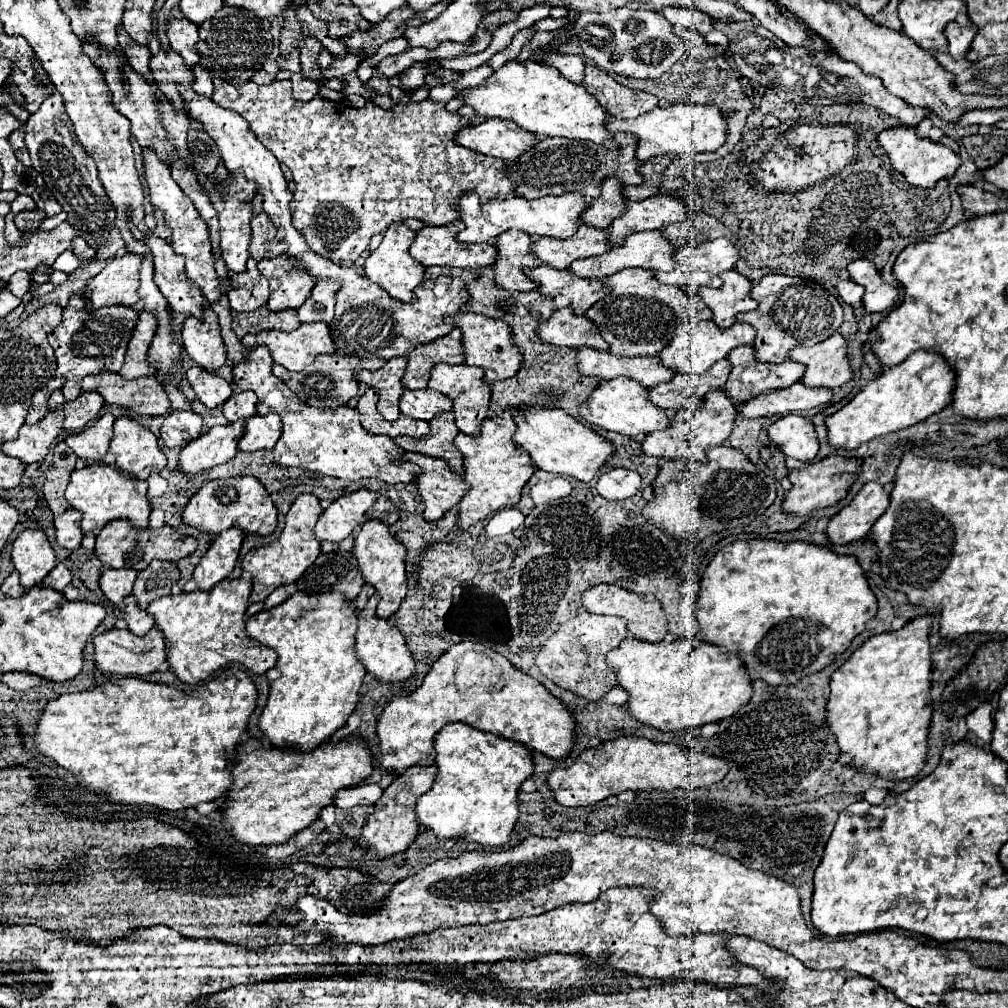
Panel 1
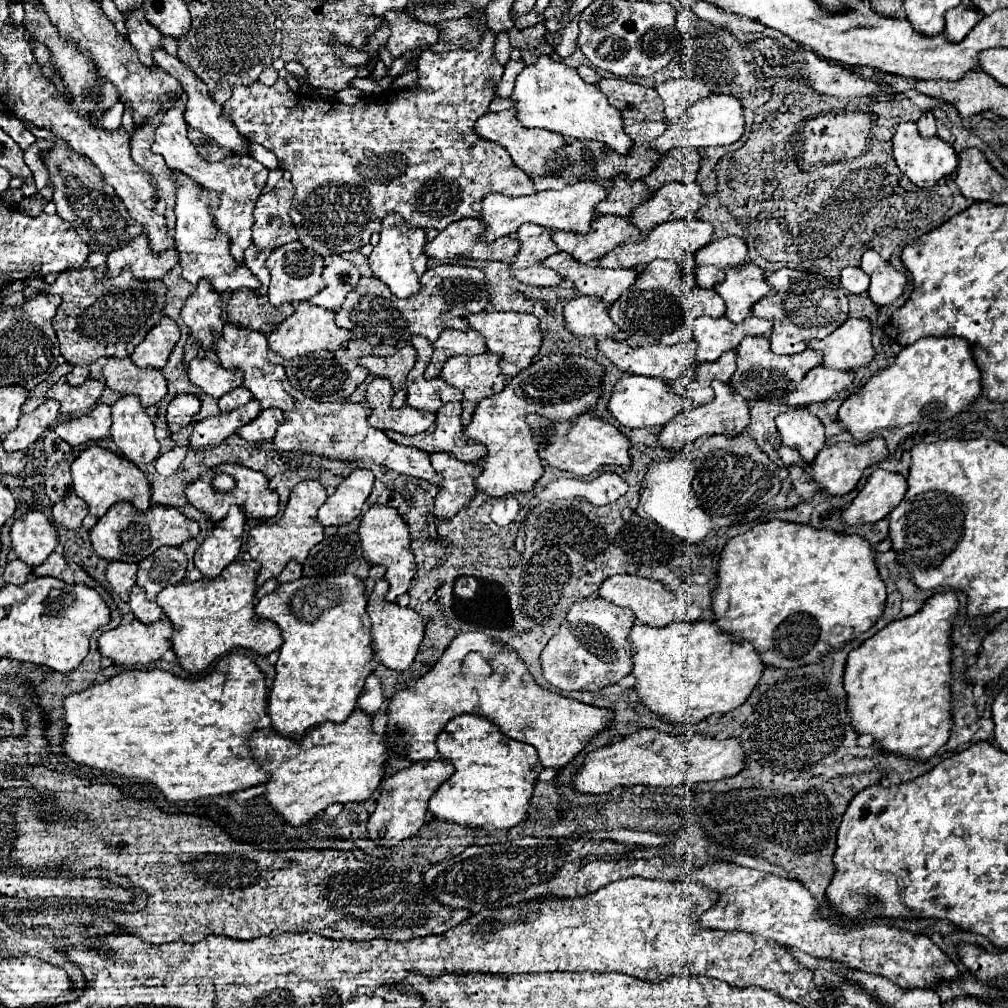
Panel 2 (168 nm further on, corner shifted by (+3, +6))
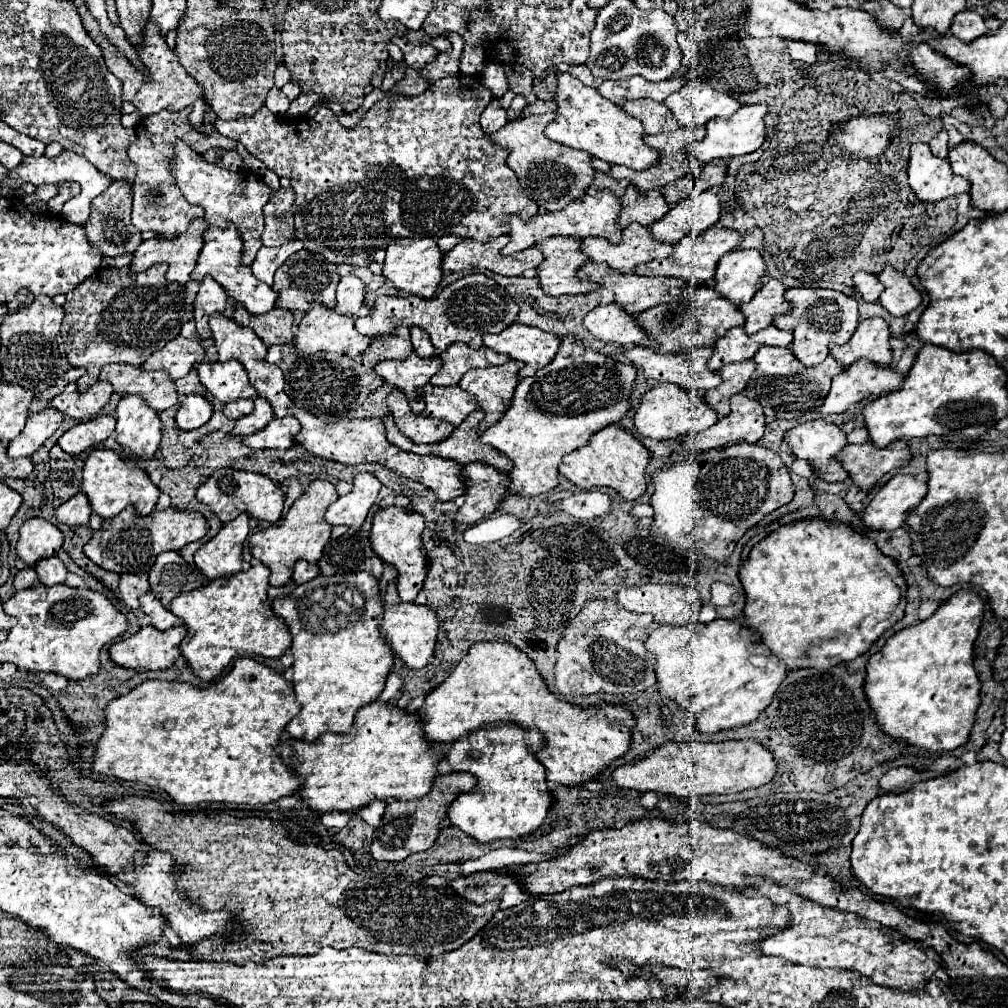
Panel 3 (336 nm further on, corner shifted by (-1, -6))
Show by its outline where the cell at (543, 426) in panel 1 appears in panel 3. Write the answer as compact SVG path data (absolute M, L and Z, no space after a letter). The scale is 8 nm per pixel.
M613 424L595 432L587 446L567 454L559 466L559 472L581 490L589 490L595 486L611 486L613 490L619 490L623 500L635 500L645 492L645 468L649 464L649 458L649 450L637 438Z

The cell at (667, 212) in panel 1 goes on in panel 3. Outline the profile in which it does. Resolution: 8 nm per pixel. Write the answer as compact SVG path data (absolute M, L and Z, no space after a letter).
M705 190L697 196L679 200L663 218L651 224L653 240L673 244L681 236L693 232L695 236L717 224L721 216L721 204L715 190Z

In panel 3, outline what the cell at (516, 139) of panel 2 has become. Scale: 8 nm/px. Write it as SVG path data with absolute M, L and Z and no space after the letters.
M553 112L511 120L503 128L491 134L491 142L505 146L509 150L507 164L513 172L521 176L521 182L529 192L529 198L551 212L551 210L561 210L569 202L581 198L585 190L591 186L595 170L591 166L591 154L557 144L543 136L545 124L549 124L549 120L553 120Z

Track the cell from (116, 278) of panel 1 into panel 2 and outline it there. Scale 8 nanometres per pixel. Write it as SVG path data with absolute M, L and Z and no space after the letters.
M145 234L135 236L125 248L115 250L107 256L107 276L117 276L127 264L131 264L133 276L139 280L159 280L179 264L177 250L153 252Z

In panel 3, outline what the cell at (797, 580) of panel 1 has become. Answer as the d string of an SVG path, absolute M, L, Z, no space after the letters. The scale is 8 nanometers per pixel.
M813 518L813 520L803 520L803 522L795 522L789 526L781 526L779 530L771 532L769 536L765 536L759 544L755 544L749 552L747 562L741 566L739 570L739 580L743 584L745 590L745 608L743 608L743 626L759 632L761 642L779 658L787 664L789 670L793 668L831 668L839 662L847 662L853 660L857 656L861 656L863 652L867 652L873 642L887 630L891 628L901 616L903 616L903 606L901 606L901 598L905 594L905 582L901 576L901 570L897 568L897 564L883 556L879 552L879 548L875 546L875 542L867 536L861 536L859 532L855 532L853 528L849 528L843 522L825 522L821 518Z

